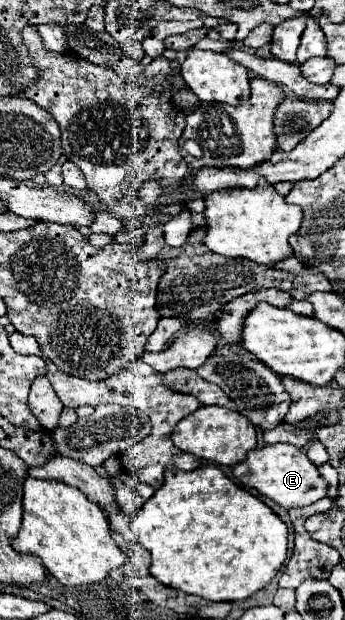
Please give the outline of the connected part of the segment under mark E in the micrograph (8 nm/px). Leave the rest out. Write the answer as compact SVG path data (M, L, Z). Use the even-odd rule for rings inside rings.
M267 444L247 454L247 460L233 466L233 476L247 488L257 490L261 496L271 498L283 508L309 506L327 496L329 482L319 474L317 466L307 458L303 450L291 444Z

